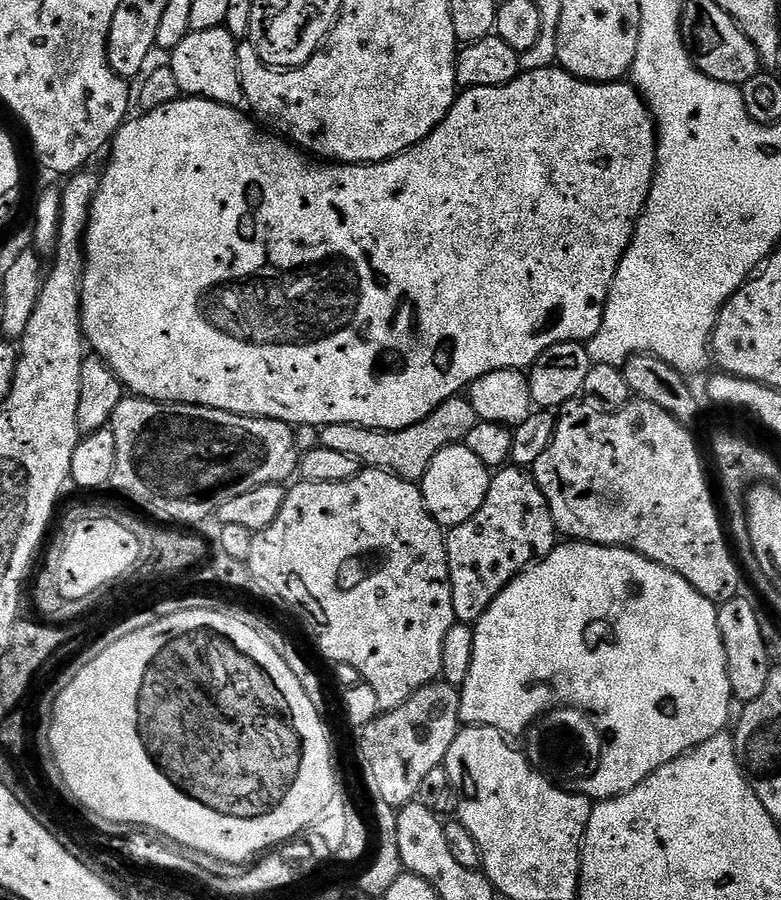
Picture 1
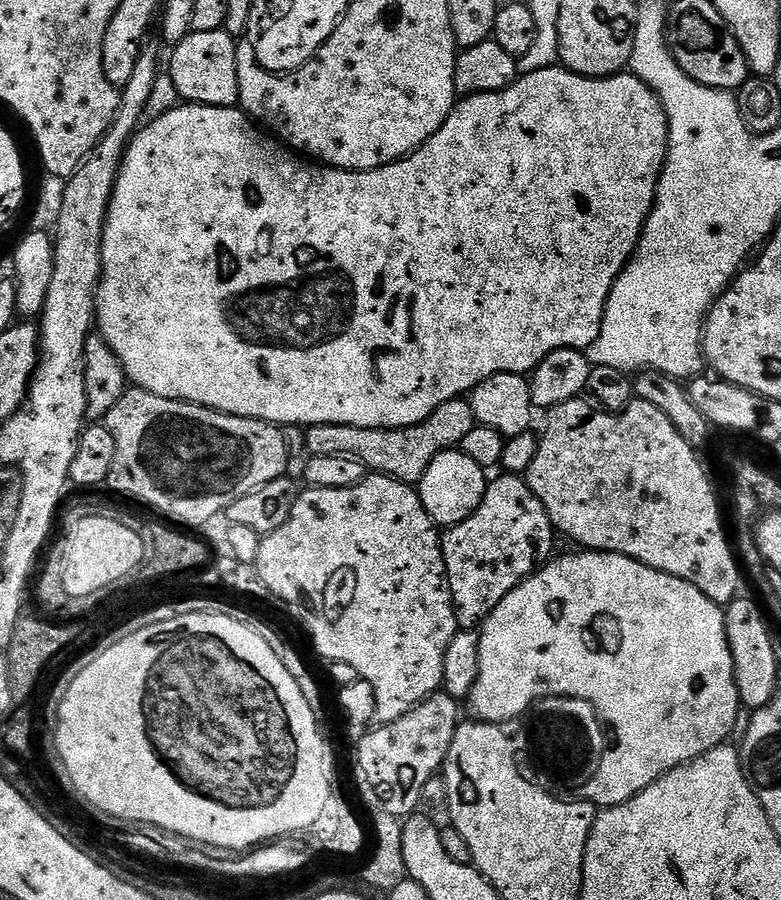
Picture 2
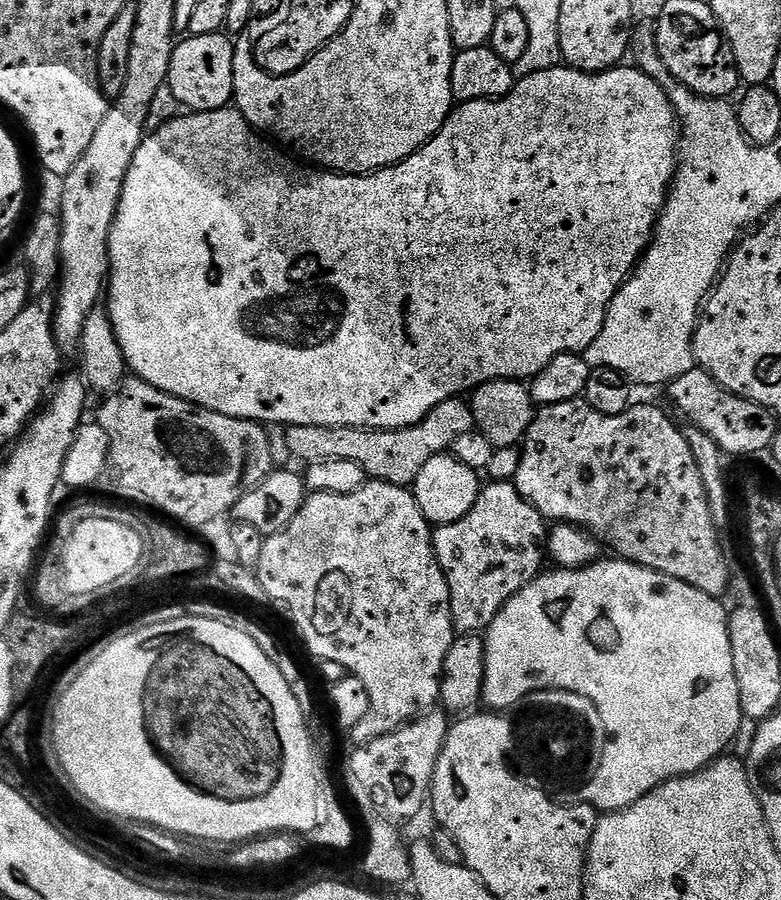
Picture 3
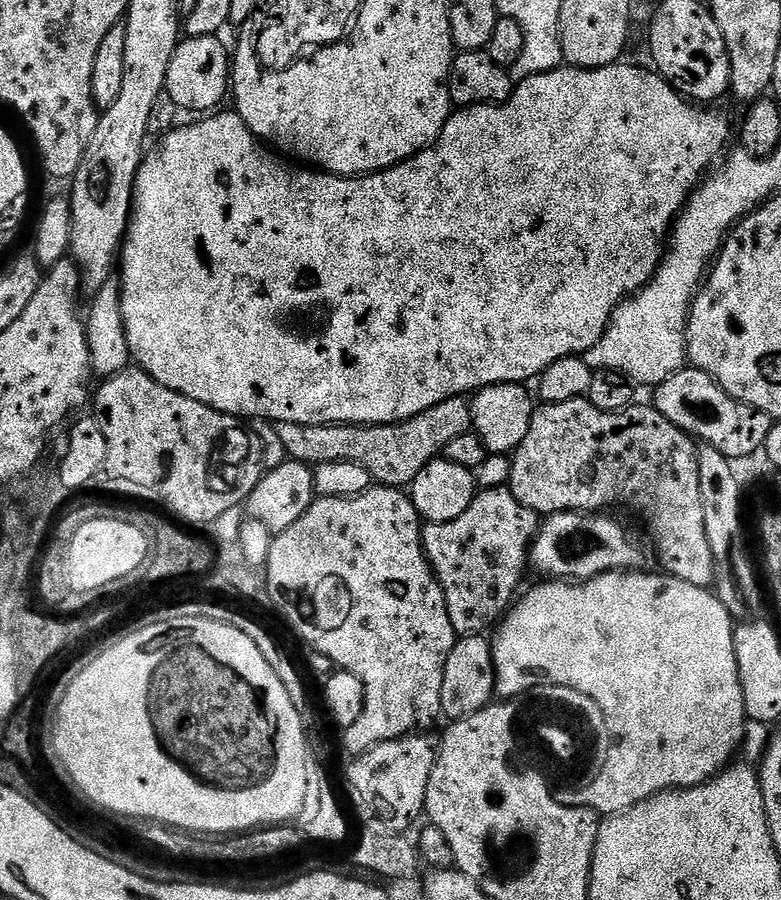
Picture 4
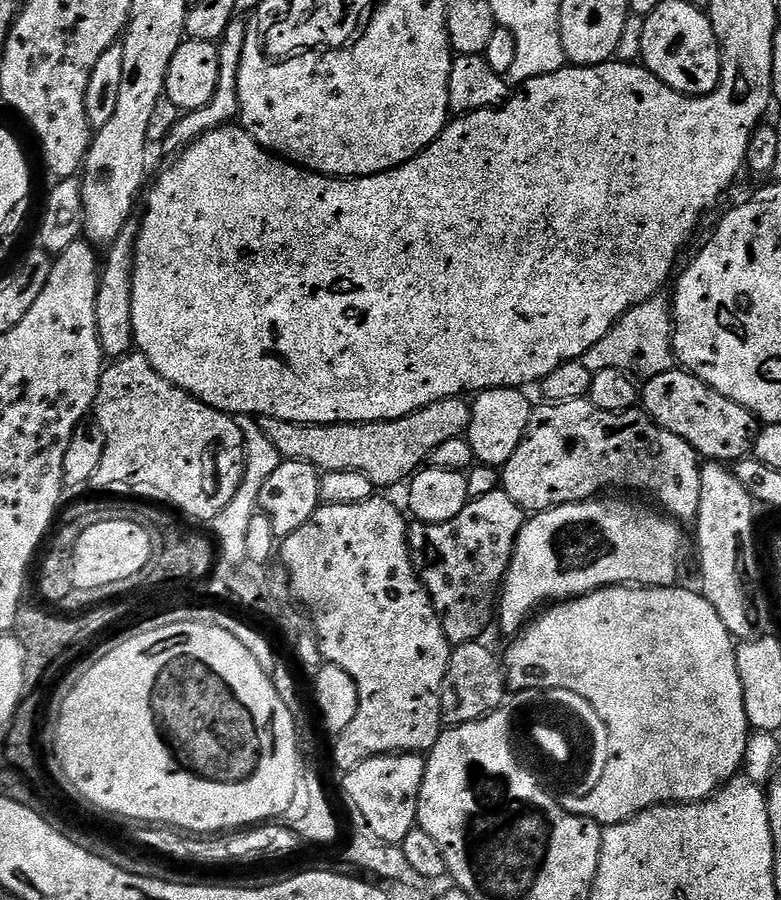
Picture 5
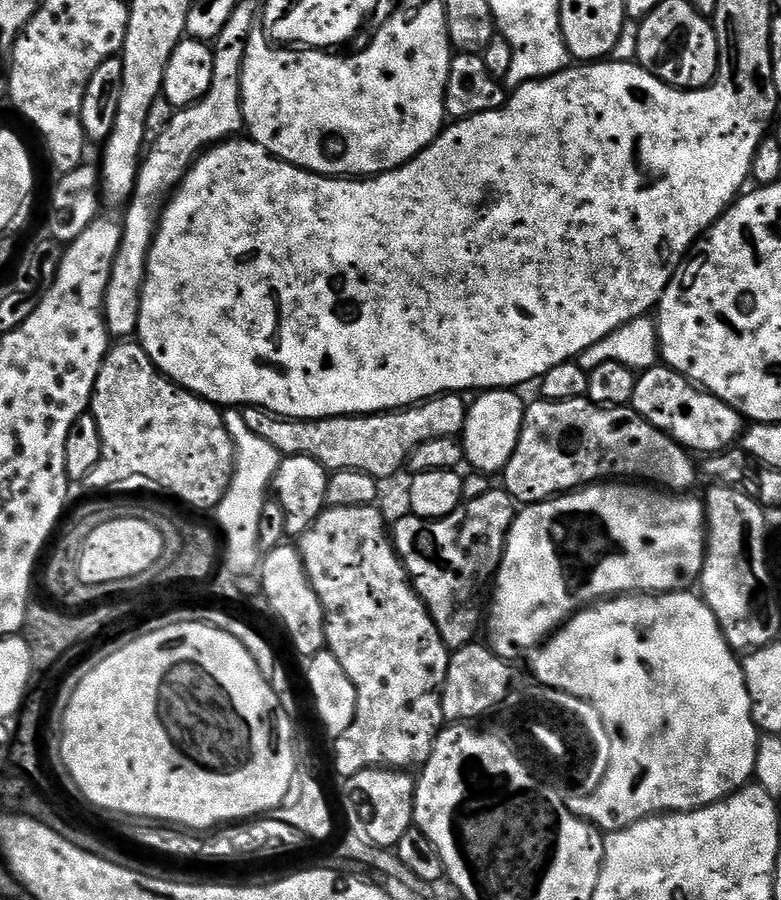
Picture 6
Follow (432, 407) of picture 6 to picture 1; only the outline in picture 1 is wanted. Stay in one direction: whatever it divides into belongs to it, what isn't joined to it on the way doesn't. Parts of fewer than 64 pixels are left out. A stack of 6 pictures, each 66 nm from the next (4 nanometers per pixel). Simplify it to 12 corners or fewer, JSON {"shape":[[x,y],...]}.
{"shape":[[463,395],[384,432],[325,424],[319,447],[398,478],[423,480],[434,454],[478,417]]}

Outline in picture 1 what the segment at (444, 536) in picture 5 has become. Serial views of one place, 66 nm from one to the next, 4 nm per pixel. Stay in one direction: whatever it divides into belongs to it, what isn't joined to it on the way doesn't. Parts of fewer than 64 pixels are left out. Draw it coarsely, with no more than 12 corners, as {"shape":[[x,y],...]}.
{"shape":[[523,467],[447,533],[454,614],[475,625],[558,543]]}

